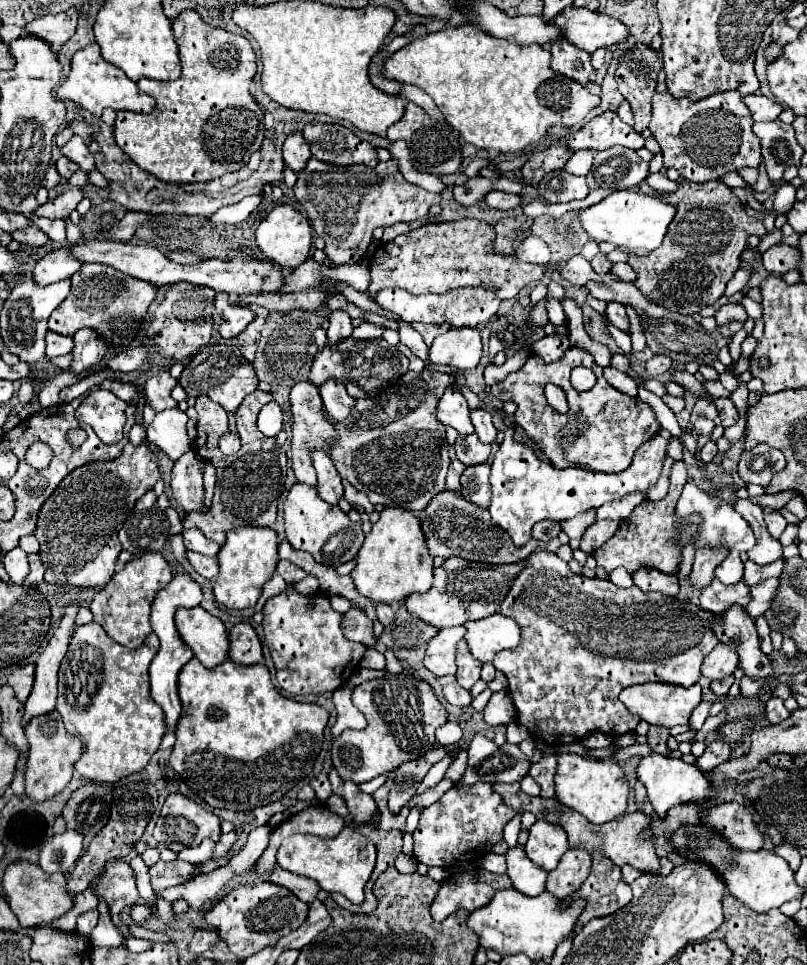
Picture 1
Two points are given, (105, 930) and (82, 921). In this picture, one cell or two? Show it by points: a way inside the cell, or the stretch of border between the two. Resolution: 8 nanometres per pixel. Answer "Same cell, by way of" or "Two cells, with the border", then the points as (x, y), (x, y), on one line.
Two cells, with the border (90, 937), (91, 932), (99, 923), (100, 914), (99, 909), (97, 908)

